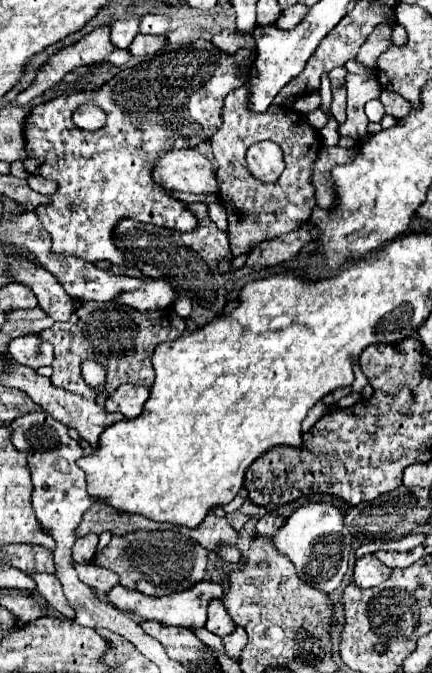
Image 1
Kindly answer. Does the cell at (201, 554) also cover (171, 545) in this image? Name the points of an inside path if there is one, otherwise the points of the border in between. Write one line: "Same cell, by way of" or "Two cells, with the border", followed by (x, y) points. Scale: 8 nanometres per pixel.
Same cell, by way of (186, 548)

